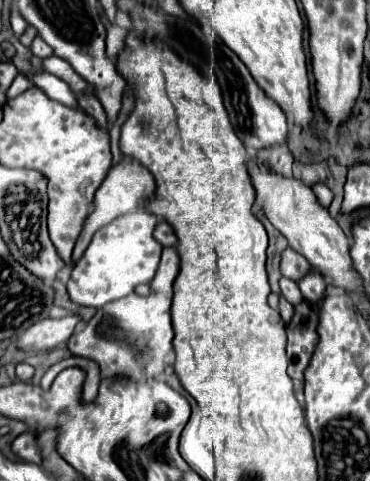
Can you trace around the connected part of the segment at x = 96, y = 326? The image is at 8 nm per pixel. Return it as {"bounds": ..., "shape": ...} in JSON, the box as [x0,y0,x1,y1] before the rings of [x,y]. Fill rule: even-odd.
{"bounds":[68,247,180,379],"shape":[[[164,247],[162,261],[156,277],[152,279],[152,295],[138,297],[136,293],[108,303],[98,309],[98,313],[86,323],[86,327],[74,333],[68,339],[68,349],[74,355],[94,359],[100,365],[102,377],[128,377],[128,379],[146,379],[162,375],[166,367],[166,355],[172,349],[174,329],[170,319],[170,301],[172,301],[172,285],[178,277],[180,257],[176,247]]]}

